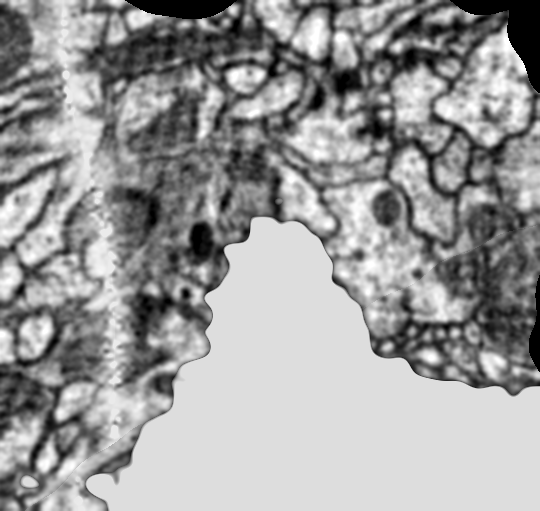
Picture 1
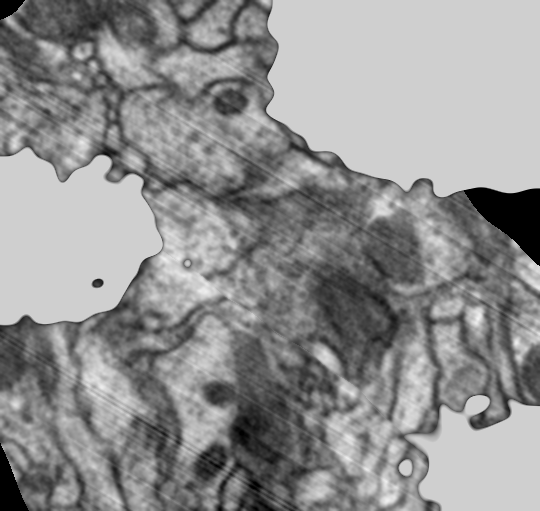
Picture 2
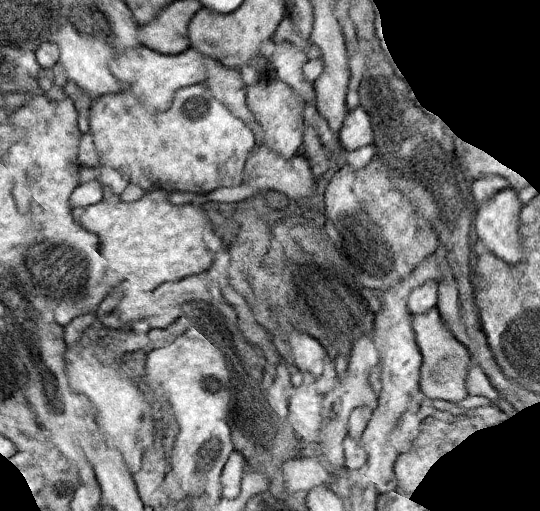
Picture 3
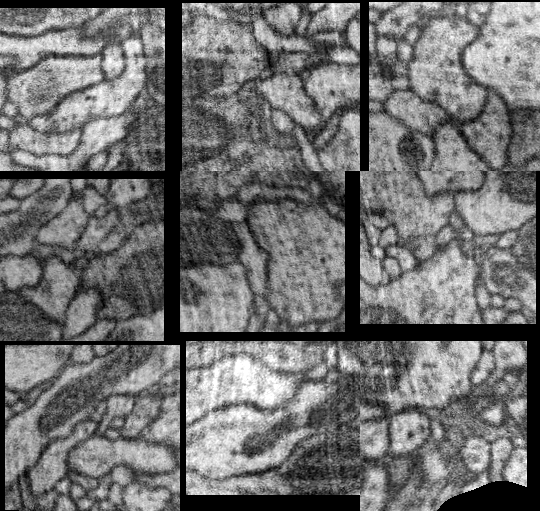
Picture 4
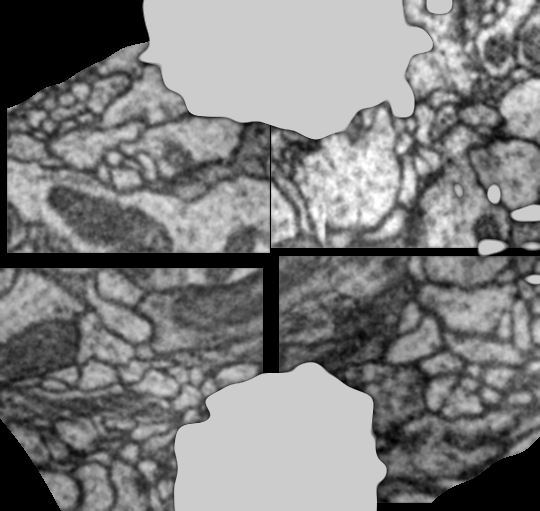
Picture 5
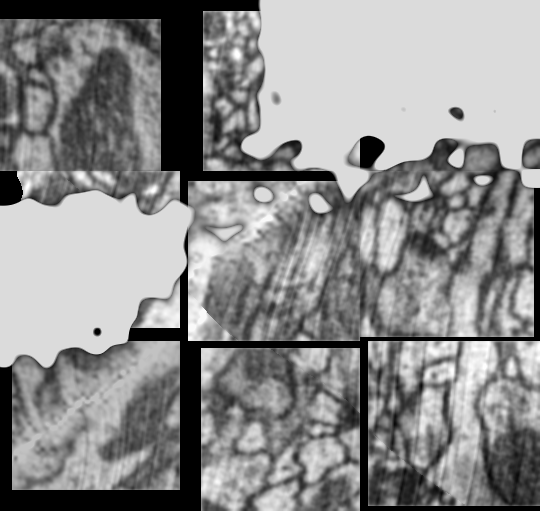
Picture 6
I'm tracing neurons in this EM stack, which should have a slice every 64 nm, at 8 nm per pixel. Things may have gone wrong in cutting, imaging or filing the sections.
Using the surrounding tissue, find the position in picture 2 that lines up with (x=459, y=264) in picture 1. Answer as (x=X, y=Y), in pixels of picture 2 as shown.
(x=139, y=27)

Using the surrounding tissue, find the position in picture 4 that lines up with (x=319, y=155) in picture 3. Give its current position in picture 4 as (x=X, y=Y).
(x=289, y=60)

